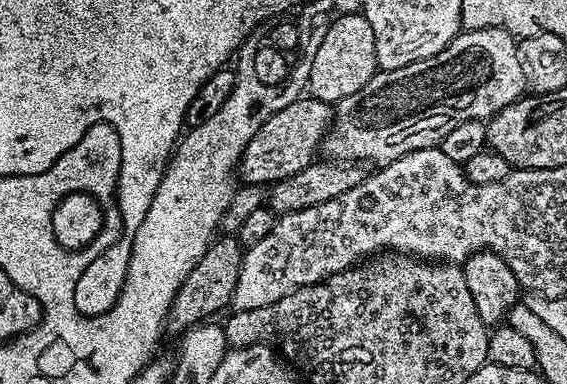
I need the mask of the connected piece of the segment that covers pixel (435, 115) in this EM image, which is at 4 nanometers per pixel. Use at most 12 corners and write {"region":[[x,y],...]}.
{"region":[[463,29],[337,104],[386,165],[524,98],[516,36]]}

